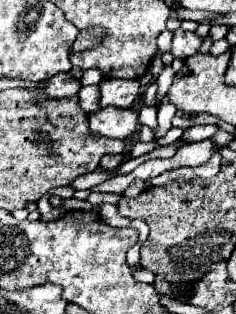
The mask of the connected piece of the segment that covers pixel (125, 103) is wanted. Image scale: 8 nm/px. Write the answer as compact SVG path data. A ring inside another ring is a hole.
M102 79L100 81L100 105L102 107L116 107L116 109L130 109L136 97L140 95L140 81L128 79Z

